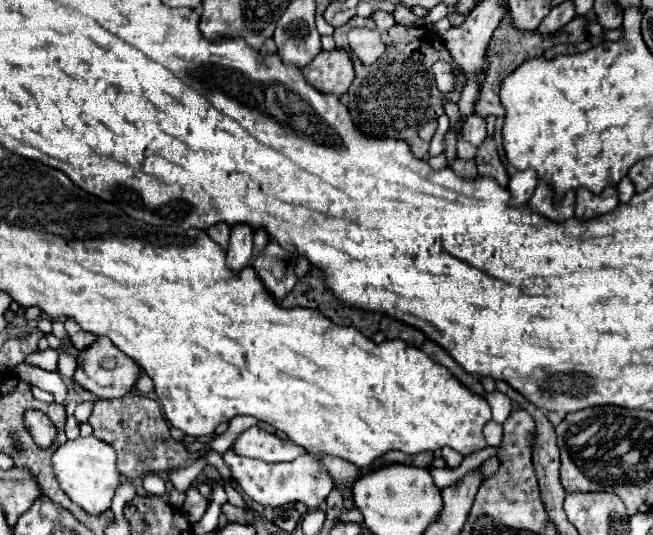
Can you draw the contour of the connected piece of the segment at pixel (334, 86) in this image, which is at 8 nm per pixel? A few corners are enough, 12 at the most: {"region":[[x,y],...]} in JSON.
{"region":[[320,52],[302,68],[322,94],[346,94],[354,80],[348,52]]}

